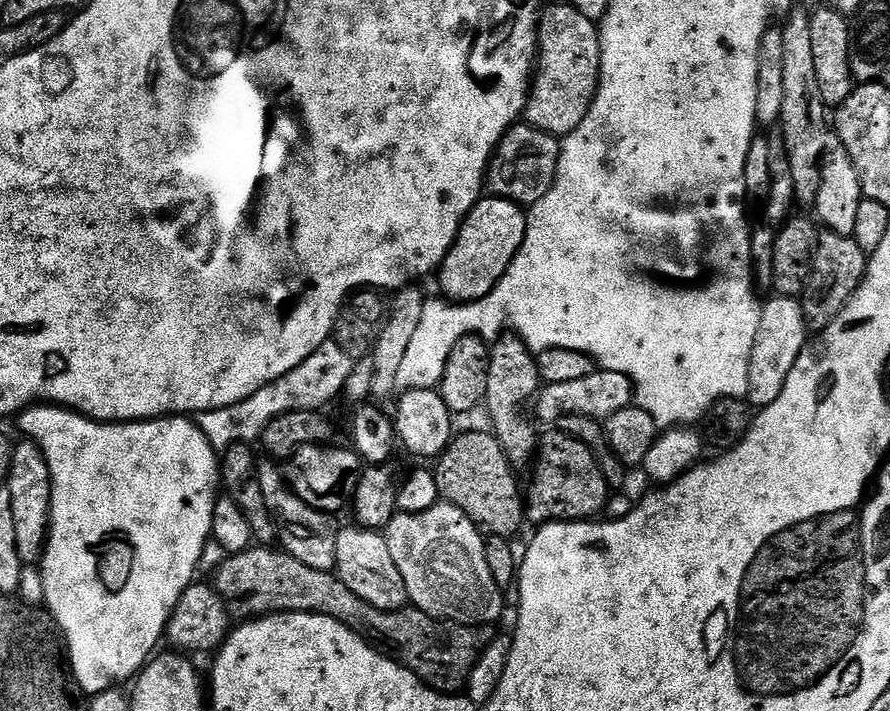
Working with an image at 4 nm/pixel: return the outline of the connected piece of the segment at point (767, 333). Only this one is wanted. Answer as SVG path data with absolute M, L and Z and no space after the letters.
M773 295L773 300L763 305L758 322L758 338L754 338L754 350L750 354L750 378L748 379L747 403L759 410L770 406L778 394L782 394L782 386L786 386L786 378L790 370L794 370L794 362L806 347L806 321L804 305L799 299Z

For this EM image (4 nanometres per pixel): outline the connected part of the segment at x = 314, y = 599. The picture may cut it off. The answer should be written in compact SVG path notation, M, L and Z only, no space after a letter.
M253 546L246 552L237 552L229 555L228 560L224 560L220 564L220 569L216 572L216 580L214 579L214 587L217 594L224 599L224 603L228 605L228 611L233 617L244 616L240 618L259 618L269 614L291 614L297 612L298 614L310 614L311 616L325 616L326 618L334 618L334 622L342 622L342 626L346 626L354 634L361 636L364 641L380 652L384 656L389 656L391 660L396 660L404 668L408 668L412 673L418 677L423 684L428 685L436 692L442 692L445 694L460 694L468 687L468 679L470 674L474 670L474 666L478 662L478 658L486 650L486 646L494 639L494 632L491 627L488 626L473 626L470 624L454 624L451 620L436 620L432 616L426 615L415 606L405 606L400 611L383 612L380 609L375 609L368 602L364 602L362 598L358 598L358 595L351 592L350 587L346 586L345 582L339 579L335 571L323 572L322 570L313 570L311 566L306 566L306 562L298 562L298 558L294 558L290 553L283 550L277 550L272 546Z

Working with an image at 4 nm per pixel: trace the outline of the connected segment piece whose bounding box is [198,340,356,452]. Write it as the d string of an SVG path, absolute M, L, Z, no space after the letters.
M334 340L324 343L300 366L272 383L260 388L250 398L234 406L201 413L198 418L200 429L217 452L223 452L232 445L255 443L266 426L284 413L302 410L319 411L326 408L336 396L343 393L344 386L355 368L355 361L346 354Z

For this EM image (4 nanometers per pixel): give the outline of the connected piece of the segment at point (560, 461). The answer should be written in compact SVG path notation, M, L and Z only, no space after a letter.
M548 430L541 435L536 449L536 458L531 465L532 481L526 484L526 520L529 525L543 526L557 522L588 522L605 511L610 489L594 454L582 442L559 430Z

